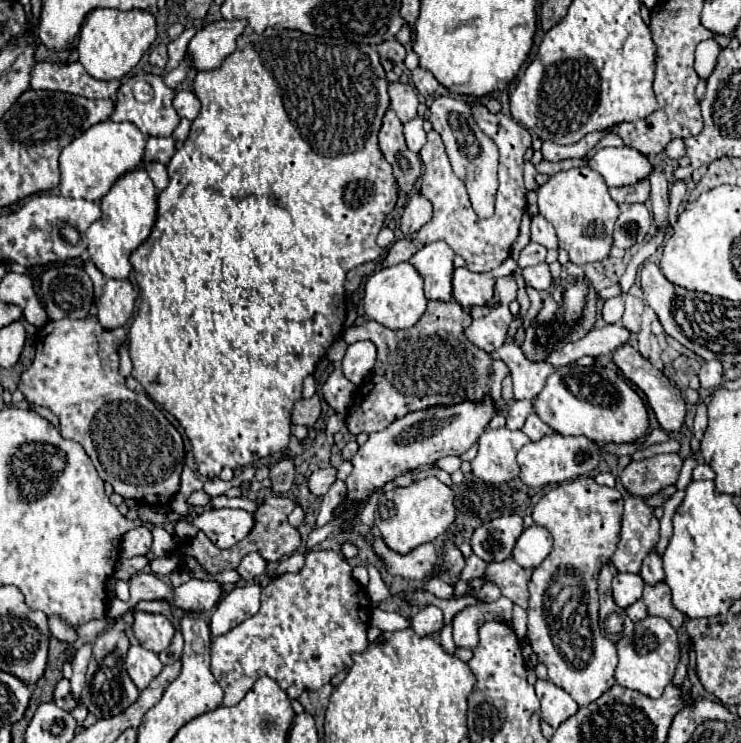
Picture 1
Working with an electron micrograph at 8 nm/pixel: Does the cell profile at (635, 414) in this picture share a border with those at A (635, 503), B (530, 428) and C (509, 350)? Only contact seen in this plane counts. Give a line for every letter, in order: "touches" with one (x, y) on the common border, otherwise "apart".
A: apart
B: touches (544, 422)
C: touches (544, 384)

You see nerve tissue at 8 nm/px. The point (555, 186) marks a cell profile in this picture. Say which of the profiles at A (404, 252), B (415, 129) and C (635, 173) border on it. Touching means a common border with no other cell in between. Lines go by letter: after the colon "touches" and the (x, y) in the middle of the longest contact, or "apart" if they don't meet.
A: apart
B: apart
C: touches (598, 173)

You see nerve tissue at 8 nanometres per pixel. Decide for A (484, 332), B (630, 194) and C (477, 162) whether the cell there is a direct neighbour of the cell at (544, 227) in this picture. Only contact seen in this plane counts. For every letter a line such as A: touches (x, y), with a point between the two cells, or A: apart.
A: apart
B: apart
C: apart

